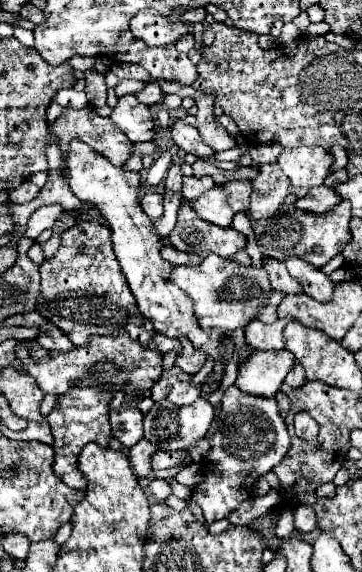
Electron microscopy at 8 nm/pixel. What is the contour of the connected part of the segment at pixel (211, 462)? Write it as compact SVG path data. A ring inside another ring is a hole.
M230 386L224 390L222 398L222 422L222 428L226 430L214 432L208 458L202 464L204 478L192 490L192 502L202 508L206 524L228 518L244 500L248 500L254 482L280 464L290 448L290 436L274 398L252 396Z

